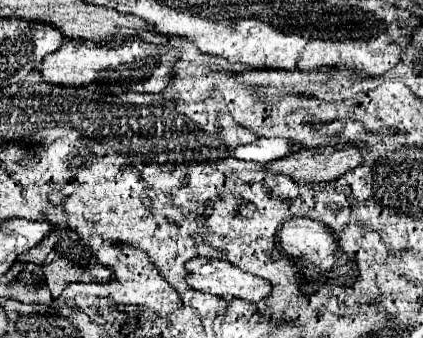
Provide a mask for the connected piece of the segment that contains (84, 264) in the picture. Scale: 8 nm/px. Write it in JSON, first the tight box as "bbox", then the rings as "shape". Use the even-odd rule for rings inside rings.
{"bbox":[18,230,110,298],"shape":[[[56,230],[56,232],[52,232],[38,246],[34,246],[32,250],[20,254],[18,260],[20,262],[34,262],[34,264],[44,268],[46,284],[48,284],[54,298],[58,298],[70,282],[106,282],[110,278],[108,268],[104,268],[98,262],[92,248],[88,244],[84,244],[82,238],[74,230]]]}

